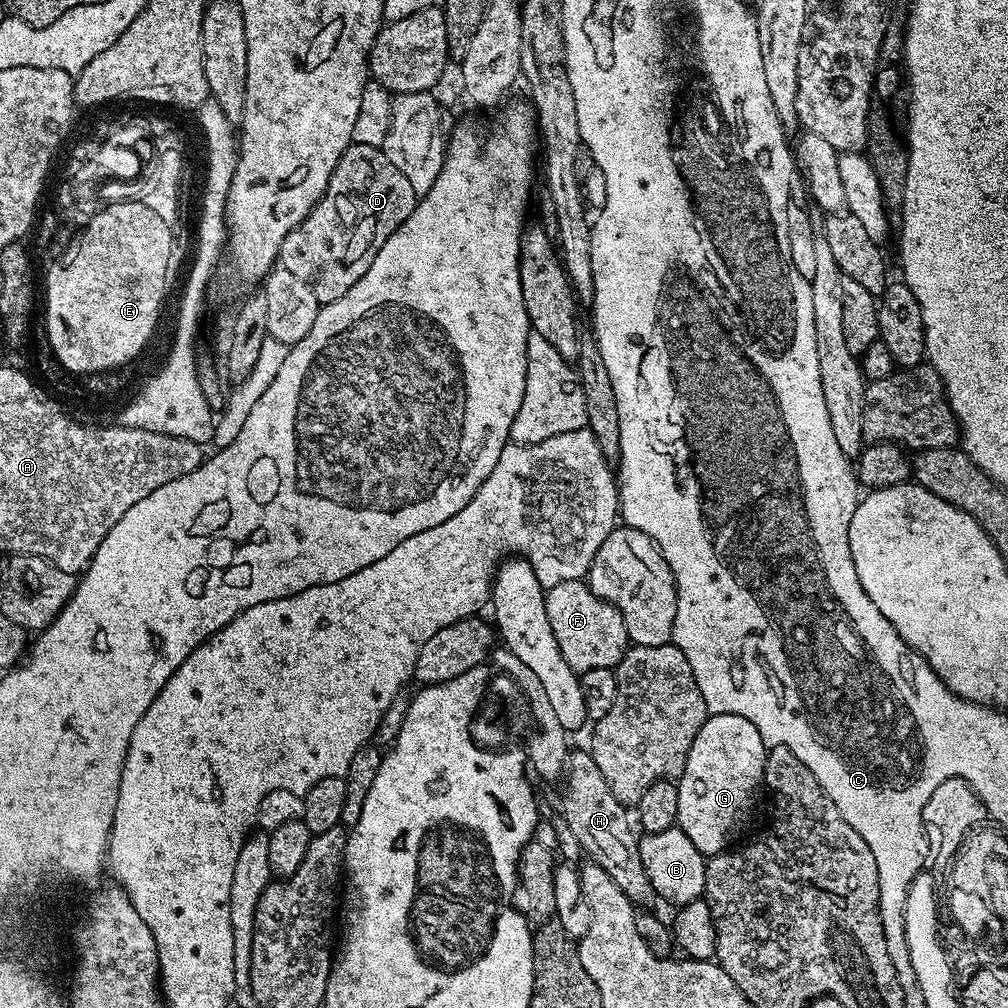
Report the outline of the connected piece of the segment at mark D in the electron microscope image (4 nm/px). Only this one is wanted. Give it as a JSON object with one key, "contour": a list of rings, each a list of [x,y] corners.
{"contour":[[[349,144],[348,149],[338,158],[338,166],[334,174],[330,174],[330,182],[322,194],[322,198],[310,210],[310,214],[290,234],[286,234],[286,242],[282,242],[278,257],[279,267],[290,270],[290,274],[295,274],[310,290],[314,290],[314,298],[318,298],[320,305],[326,305],[342,298],[366,270],[370,270],[370,262],[382,250],[386,238],[410,218],[410,214],[416,208],[418,197],[414,186],[410,186],[410,181],[406,179],[406,174],[386,158],[383,147],[362,146],[361,144]]]}

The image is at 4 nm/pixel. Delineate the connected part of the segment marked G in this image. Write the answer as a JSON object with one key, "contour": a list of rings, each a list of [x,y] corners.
{"contour":[[[738,714],[709,715],[702,730],[698,730],[698,738],[694,738],[694,746],[690,746],[684,772],[676,784],[676,823],[705,858],[729,851],[739,841],[736,839],[740,831],[752,816],[756,791],[764,784],[767,757],[758,726]]]}

